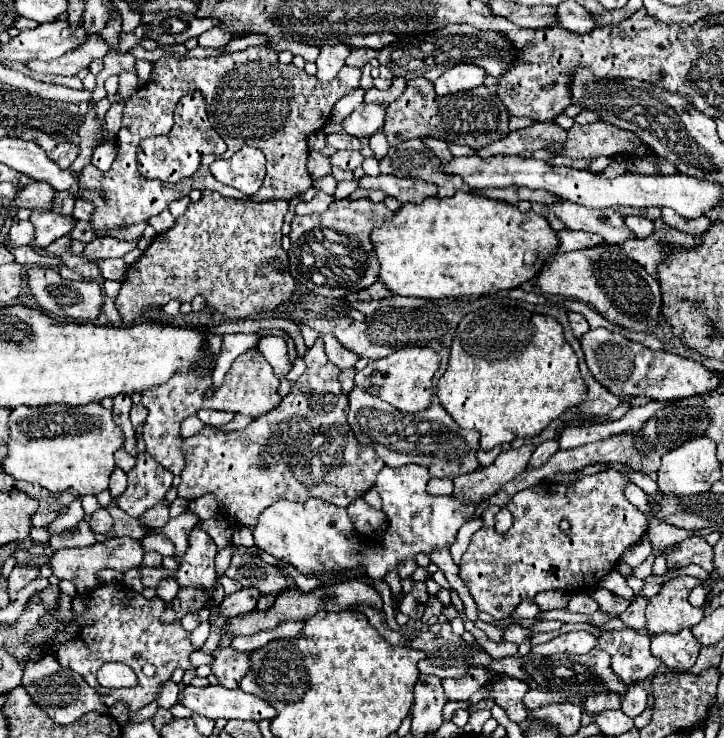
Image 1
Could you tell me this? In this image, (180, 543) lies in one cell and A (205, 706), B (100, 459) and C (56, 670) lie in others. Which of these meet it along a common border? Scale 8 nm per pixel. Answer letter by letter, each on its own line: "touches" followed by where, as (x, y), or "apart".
A: apart
B: apart
C: apart

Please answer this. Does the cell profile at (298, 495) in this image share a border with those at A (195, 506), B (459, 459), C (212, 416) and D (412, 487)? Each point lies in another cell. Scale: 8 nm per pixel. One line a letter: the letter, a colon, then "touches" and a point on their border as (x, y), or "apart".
A: touches (212, 498)
B: touches (357, 438)
C: touches (212, 425)
D: touches (298, 502)

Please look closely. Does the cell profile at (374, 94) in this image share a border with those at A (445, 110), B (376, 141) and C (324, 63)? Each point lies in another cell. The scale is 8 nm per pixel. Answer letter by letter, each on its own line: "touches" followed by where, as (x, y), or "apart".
A: touches (399, 94)
B: apart
C: apart

